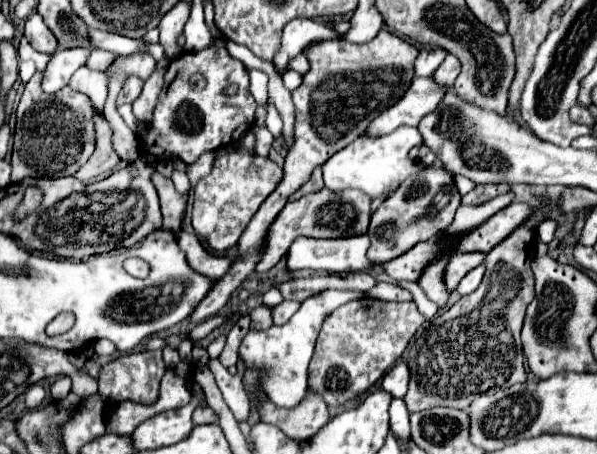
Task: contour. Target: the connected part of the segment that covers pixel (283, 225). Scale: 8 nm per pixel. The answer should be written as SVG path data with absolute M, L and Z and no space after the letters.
M320 189L316 193L304 195L298 201L286 203L282 213L276 217L274 225L270 227L266 251L262 255L262 261L256 265L258 273L270 271L282 255L286 255L290 243L298 237L320 237L320 239L338 239L338 237L354 237L364 235L368 231L368 217L370 217L370 197L366 193L358 193L358 189L344 189L344 191L330 191Z

